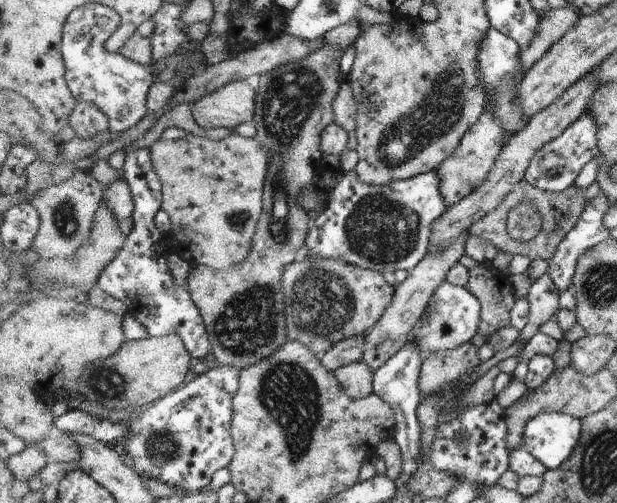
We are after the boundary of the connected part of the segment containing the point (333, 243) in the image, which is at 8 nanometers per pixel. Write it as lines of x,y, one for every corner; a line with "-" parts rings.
355,169
340,171
326,208
310,220
305,241
308,257
342,259
355,267
380,272
410,271
428,254
432,226
448,210
436,172
385,185
369,185
360,180

